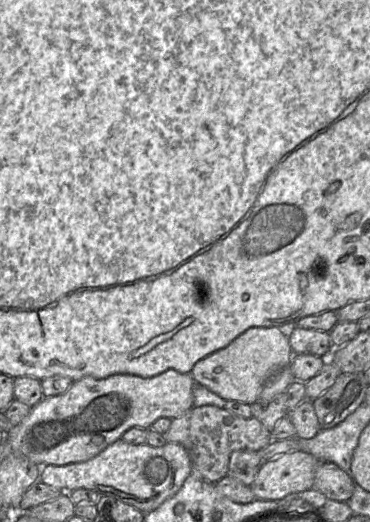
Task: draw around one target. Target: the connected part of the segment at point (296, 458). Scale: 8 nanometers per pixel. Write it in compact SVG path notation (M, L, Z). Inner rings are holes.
M302 450L282 454L263 462L250 487L256 499L279 501L292 493L313 488L319 463L316 457Z

